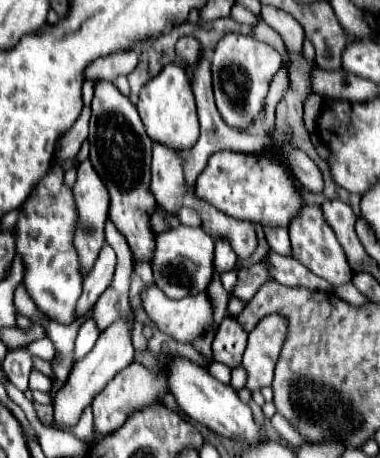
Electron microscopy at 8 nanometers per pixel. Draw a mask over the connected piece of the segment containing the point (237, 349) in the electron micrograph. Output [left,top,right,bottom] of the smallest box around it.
[213,315,247,369]

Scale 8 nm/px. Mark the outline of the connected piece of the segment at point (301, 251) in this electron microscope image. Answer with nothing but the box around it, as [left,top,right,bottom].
[289,205,353,285]

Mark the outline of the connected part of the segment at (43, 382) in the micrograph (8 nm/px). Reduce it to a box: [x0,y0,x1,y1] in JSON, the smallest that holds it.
[29,368,51,393]

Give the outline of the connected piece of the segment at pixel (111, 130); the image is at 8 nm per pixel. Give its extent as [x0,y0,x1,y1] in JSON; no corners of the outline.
[89,81,155,261]

